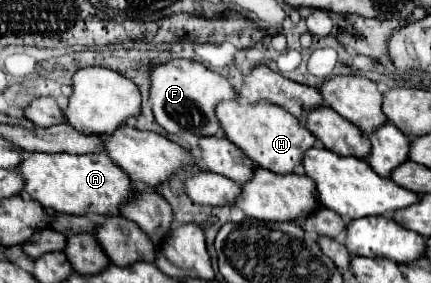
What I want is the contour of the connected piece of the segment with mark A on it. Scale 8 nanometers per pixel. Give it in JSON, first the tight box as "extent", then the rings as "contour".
{"extent":[17,152,131,214],"contour":[[[29,152],[17,166],[17,172],[23,178],[23,188],[29,198],[39,202],[43,208],[63,212],[63,214],[119,214],[119,206],[125,204],[131,196],[129,176],[121,172],[105,154],[47,154],[47,152]]]}

